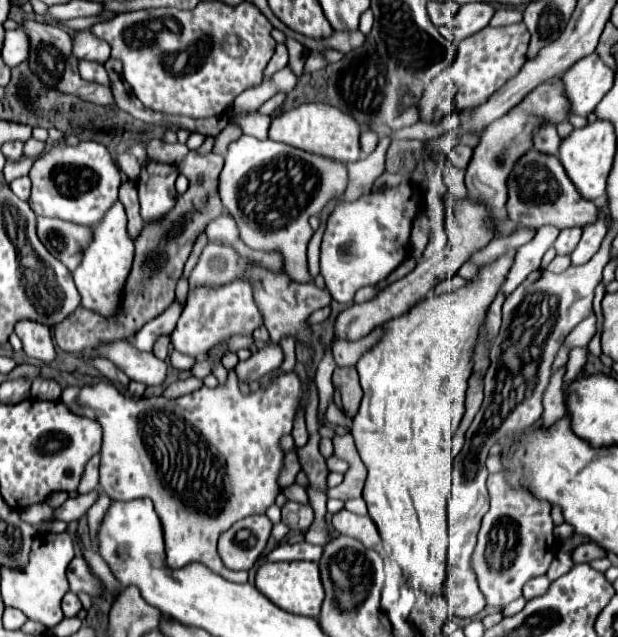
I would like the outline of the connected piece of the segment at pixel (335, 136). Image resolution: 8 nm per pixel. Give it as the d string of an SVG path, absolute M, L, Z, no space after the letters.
M304 103L296 109L284 111L280 117L276 117L270 125L270 139L294 145L298 149L322 153L326 157L334 157L334 161L352 163L362 157L360 151L360 125L346 115L344 111L328 105L328 103Z

